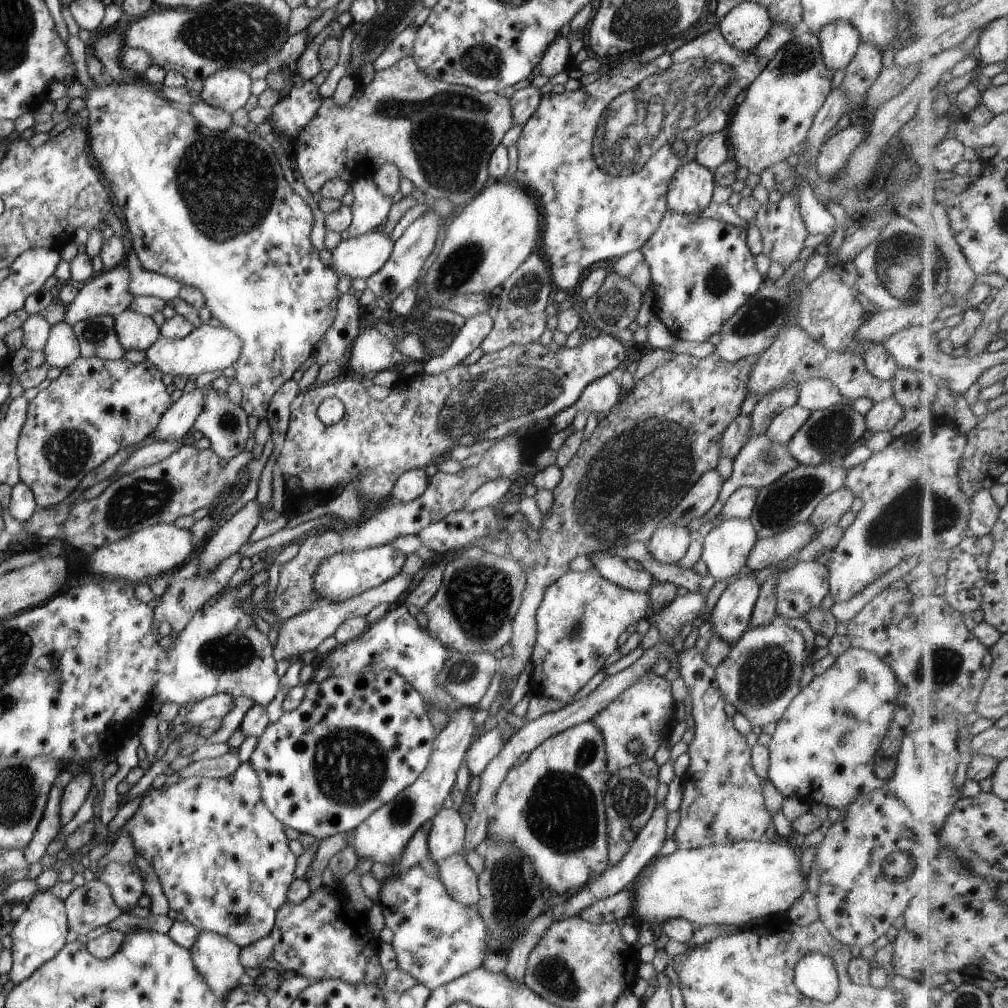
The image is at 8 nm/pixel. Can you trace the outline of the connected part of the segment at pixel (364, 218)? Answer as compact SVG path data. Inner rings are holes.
M359 178L351 184L354 200L351 207L352 219L346 228L349 237L380 229L386 220L391 197L385 196L371 178Z

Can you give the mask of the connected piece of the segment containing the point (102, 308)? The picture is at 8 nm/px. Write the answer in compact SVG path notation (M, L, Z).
M121 263L94 274L66 305L62 320L72 326L95 315L114 317L124 311L134 297L127 290L128 280L128 265Z

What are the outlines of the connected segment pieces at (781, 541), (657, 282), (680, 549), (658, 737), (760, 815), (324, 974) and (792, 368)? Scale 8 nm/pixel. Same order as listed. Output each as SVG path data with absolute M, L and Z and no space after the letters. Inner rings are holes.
M807 520L775 536L757 539L747 555L743 570L757 571L765 566L775 565L795 550L801 549L813 537L814 528Z
M665 211L663 216L659 219L656 229L651 233L651 236L641 246L638 251L641 252L644 263L648 266L649 274L651 277L650 284L652 286L652 314L657 316L659 320L665 325L665 328L677 339L684 341L695 341L702 343L706 341L711 334L719 332L721 325L727 320L733 312L737 310L749 296L753 296L753 293L759 288L759 283L764 279L761 274L757 273L755 266L753 265L754 256L749 253L749 248L745 245L745 237L747 234L747 226L739 228L733 224L727 222L718 221L710 218L703 218L699 213L681 214L678 212Z
M671 523L660 524L646 542L646 549L660 563L671 564L685 554L689 542L694 537L695 535L691 535L687 527L678 527Z
M647 669L630 687L622 690L615 698L596 712L590 721L596 726L604 740L605 764L609 774L617 772L626 766L637 764L645 759L651 759L656 748L665 741L673 725L675 704L671 698L670 682L663 675L656 676ZM631 739L637 739L643 744L643 751L630 754L625 744Z
M693 645L691 648L683 648L677 656L680 678L692 702L690 714L694 720L694 734L691 743L687 746L690 761L681 778L682 801L677 809L680 819L674 829L672 839L679 849L685 850L709 845L730 845L737 841L762 840L765 830L771 823L771 815L764 805L762 780L753 770L750 746L747 744L746 736L741 735L733 727L731 718L725 715L723 706L726 702L720 693L714 668L705 662L702 652Z
M321 884L317 890L310 892L301 902L294 903L286 900L279 908L277 908L275 911L275 918L272 929L268 934L274 942L272 953L268 956L268 958L275 960L275 962L281 966L283 971L291 970L291 972L295 972L296 975L304 976L310 982L318 981L319 979L339 979L345 981L346 983L363 983L366 985L373 985L375 984L375 979L377 976L383 973L383 968L381 968L379 965L379 960L377 959L377 947L380 940L378 937L375 937L367 928L365 918L366 913L355 911L342 889L331 890Z
M791 319L778 330L773 342L758 356L746 382L748 395L757 393L760 397L771 389L781 385L797 383L798 385L808 378L829 379L841 396L853 400L865 396L873 403L885 400L892 396L890 381L875 378L867 372L865 363L856 354L845 349L830 351L823 348L821 343L810 339L802 328Z

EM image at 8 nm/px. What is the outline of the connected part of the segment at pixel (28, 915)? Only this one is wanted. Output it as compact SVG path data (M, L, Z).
M50 889L39 890L26 902L25 912L14 922L9 934L12 940L12 965L7 973L14 985L27 979L40 964L49 960L65 944L65 934L69 928L62 902L63 900L56 897Z

